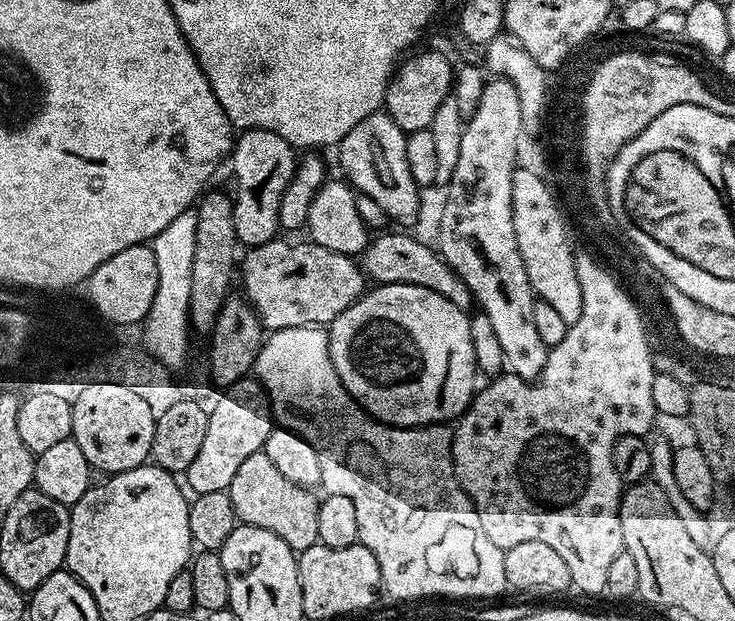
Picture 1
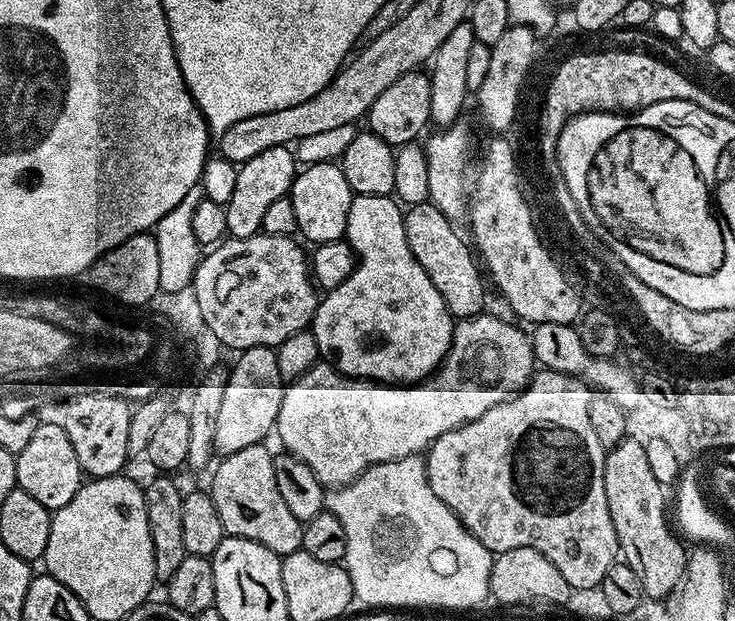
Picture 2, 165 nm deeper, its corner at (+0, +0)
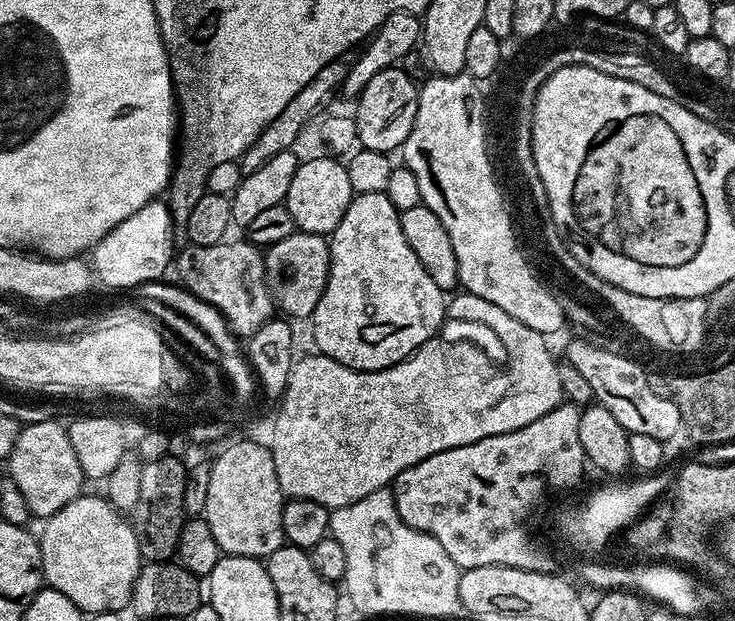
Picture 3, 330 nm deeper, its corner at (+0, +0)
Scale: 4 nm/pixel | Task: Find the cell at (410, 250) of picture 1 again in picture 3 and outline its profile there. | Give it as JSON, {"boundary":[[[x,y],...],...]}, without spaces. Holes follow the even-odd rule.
{"boundary":[[[298,230],[290,234],[290,238],[282,238],[282,242],[274,242],[267,248],[264,252],[264,269],[273,305],[279,311],[281,308],[285,312],[281,313],[293,321],[307,321],[318,306],[318,298],[322,298],[326,290],[330,274],[328,240]]]}

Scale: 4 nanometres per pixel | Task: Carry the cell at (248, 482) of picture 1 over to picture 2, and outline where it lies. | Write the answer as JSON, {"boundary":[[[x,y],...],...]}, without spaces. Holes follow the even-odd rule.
{"boundary":[[[261,442],[223,457],[219,461],[221,464],[215,465],[210,495],[214,506],[218,506],[218,518],[222,518],[227,535],[258,542],[283,558],[291,552],[301,551],[304,525],[290,514],[278,490],[278,482],[274,479],[274,456],[268,453],[268,446]]]}

